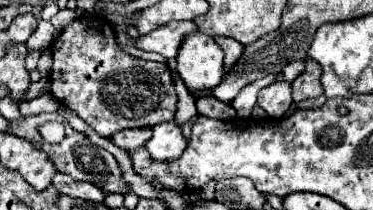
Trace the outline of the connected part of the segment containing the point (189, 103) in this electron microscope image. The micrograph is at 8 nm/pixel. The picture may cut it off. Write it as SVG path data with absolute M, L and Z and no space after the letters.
M173 73L173 81L177 85L177 95L179 95L179 109L177 109L177 115L175 115L175 123L179 127L183 127L191 117L197 115L197 109L195 109L195 99L193 95L185 89L185 83L177 77L177 73Z

